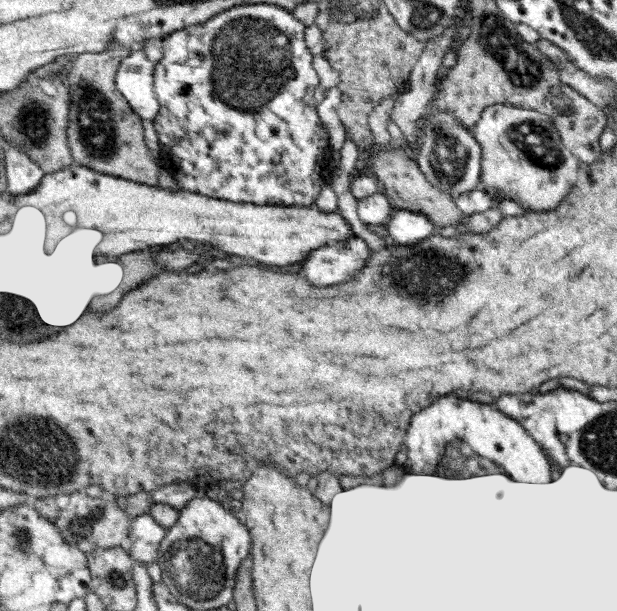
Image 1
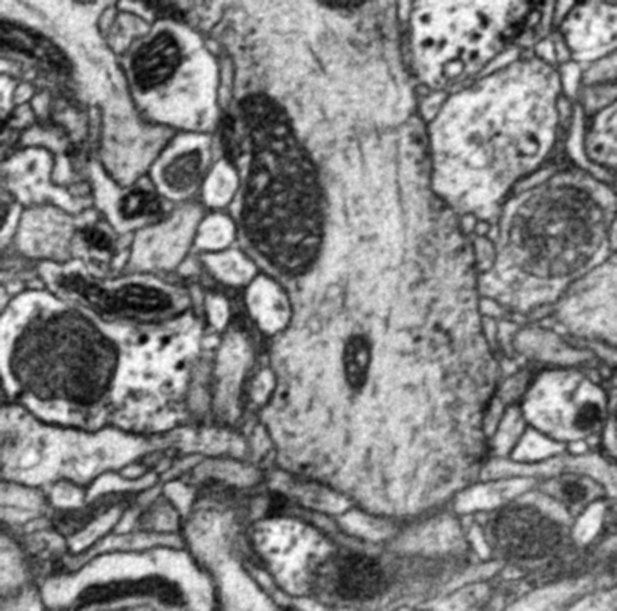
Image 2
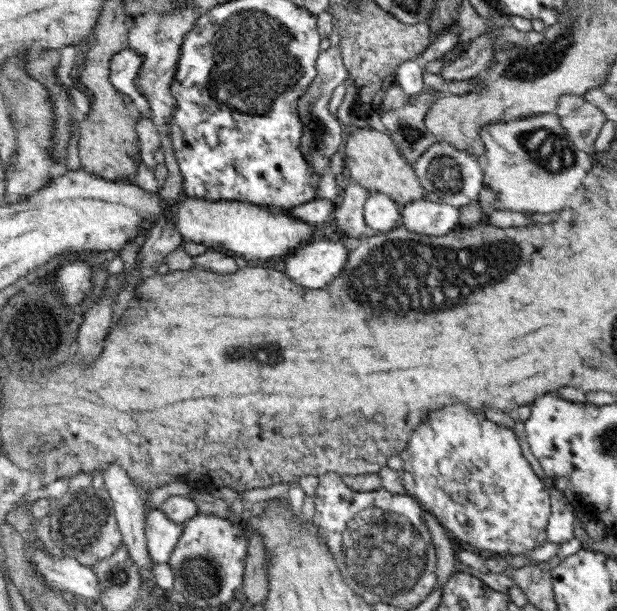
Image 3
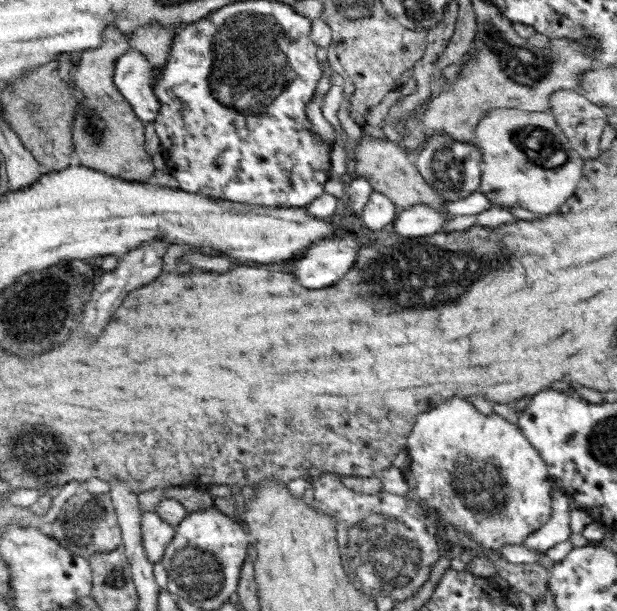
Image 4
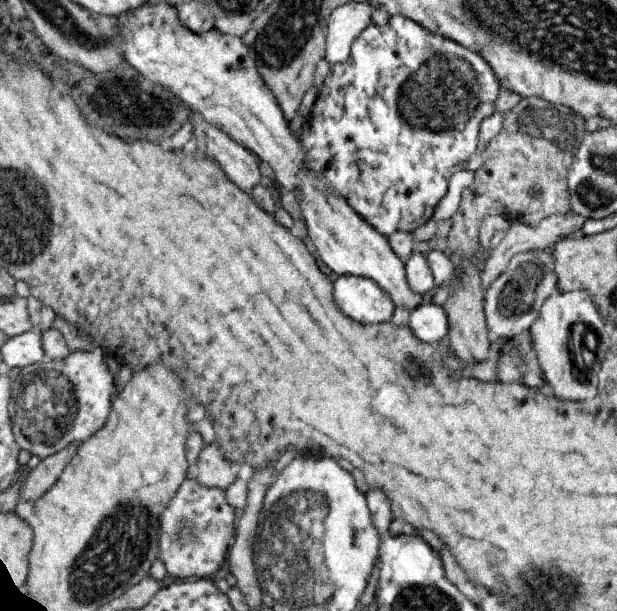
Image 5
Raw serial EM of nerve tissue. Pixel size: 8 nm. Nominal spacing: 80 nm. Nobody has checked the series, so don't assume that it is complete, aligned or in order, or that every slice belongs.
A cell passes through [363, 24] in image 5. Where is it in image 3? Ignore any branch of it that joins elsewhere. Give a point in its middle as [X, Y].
[124, 69]

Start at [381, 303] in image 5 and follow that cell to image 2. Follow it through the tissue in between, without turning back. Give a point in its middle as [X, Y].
[268, 304]

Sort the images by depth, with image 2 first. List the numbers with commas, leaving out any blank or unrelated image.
2, 3, 4, 1, 5

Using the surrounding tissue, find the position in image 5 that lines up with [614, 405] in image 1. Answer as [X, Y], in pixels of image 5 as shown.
[452, 593]

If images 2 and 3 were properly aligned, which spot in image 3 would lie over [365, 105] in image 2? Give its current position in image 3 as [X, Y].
[509, 361]

